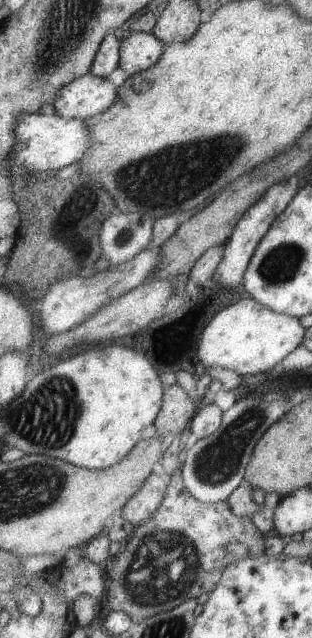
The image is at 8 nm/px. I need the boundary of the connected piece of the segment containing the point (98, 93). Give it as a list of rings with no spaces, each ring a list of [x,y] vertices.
[[[89,72],[61,89],[55,108],[60,117],[84,121],[107,110],[117,95],[118,89],[109,80]]]

